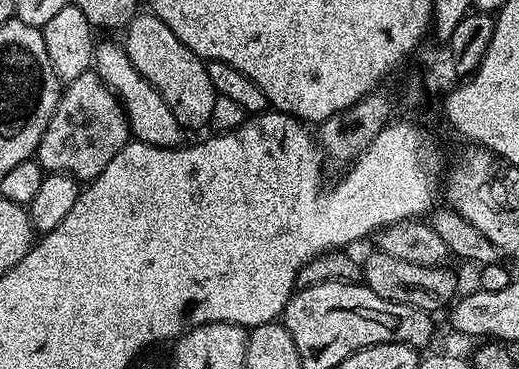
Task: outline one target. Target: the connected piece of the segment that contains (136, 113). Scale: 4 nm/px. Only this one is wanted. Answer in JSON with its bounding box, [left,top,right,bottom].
[93,41,184,147]

